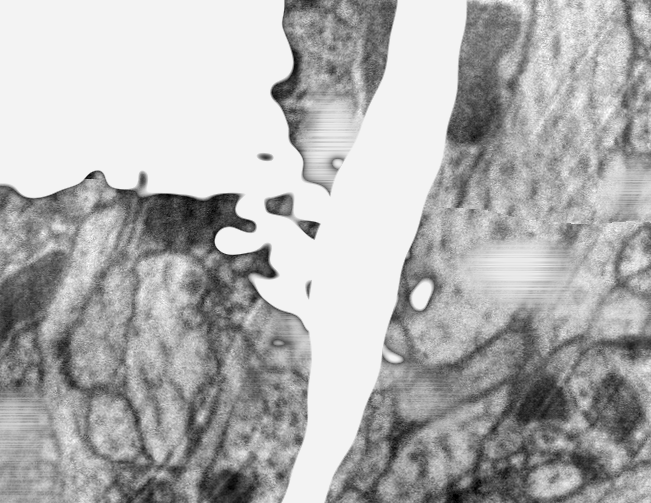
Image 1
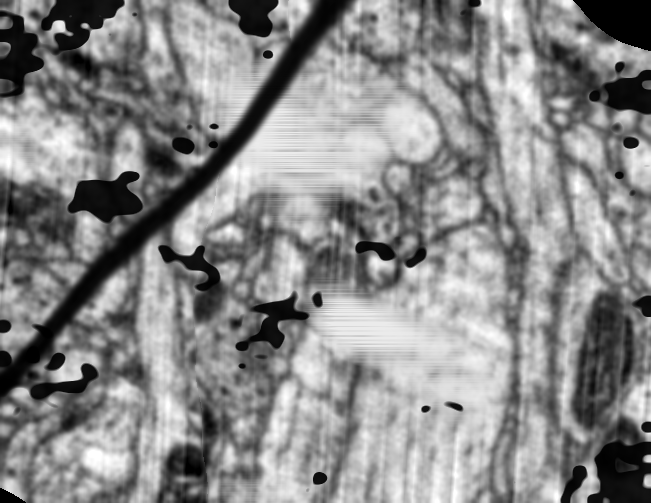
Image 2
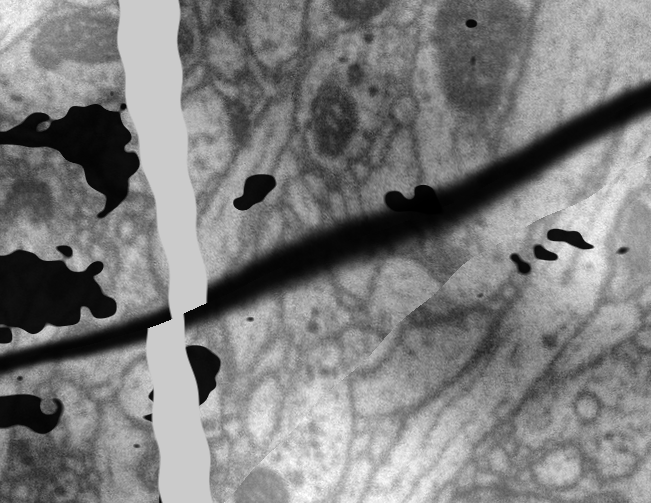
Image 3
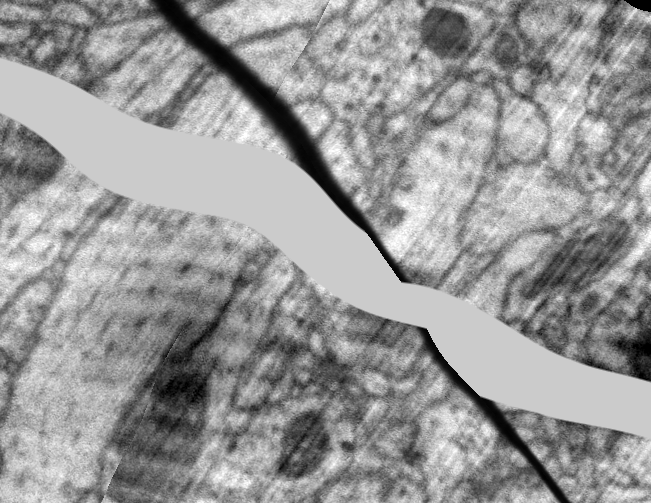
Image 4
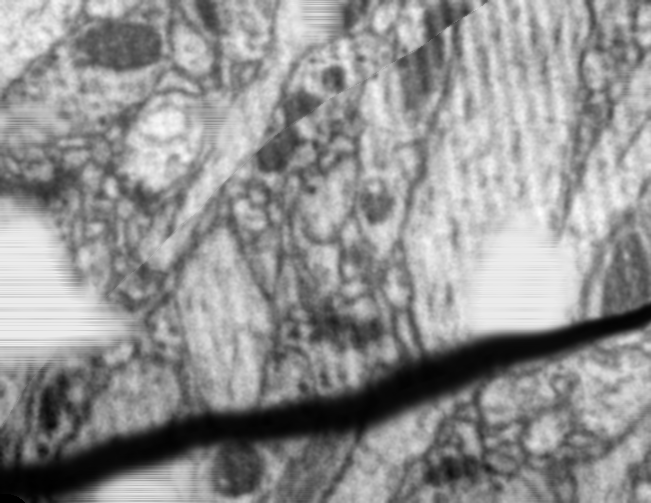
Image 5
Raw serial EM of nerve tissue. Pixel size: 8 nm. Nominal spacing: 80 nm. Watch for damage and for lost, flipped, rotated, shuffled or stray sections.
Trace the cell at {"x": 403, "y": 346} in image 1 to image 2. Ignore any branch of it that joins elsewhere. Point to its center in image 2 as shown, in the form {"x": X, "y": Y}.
{"x": 414, "y": 133}

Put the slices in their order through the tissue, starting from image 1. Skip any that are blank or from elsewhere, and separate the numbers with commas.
1, 4, 3, 5, 2

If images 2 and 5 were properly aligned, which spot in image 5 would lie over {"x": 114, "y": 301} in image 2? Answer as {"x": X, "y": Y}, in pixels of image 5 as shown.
{"x": 197, "y": 126}

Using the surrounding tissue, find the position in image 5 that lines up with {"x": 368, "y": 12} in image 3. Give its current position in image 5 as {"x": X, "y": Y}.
{"x": 345, "y": 14}

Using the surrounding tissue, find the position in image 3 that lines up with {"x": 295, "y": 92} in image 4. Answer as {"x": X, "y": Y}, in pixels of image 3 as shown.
{"x": 381, "y": 373}

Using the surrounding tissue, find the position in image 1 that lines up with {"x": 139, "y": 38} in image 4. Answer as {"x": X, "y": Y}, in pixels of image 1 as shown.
{"x": 589, "y": 337}

